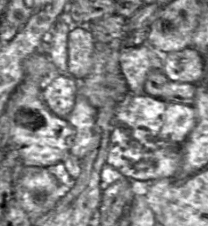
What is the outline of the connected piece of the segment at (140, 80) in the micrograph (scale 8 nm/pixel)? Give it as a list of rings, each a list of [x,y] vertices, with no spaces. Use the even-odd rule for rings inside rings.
[[[147,43],[137,47],[123,48],[120,53],[120,69],[129,92],[133,94],[145,94],[146,77],[155,68],[163,70],[163,56]]]

